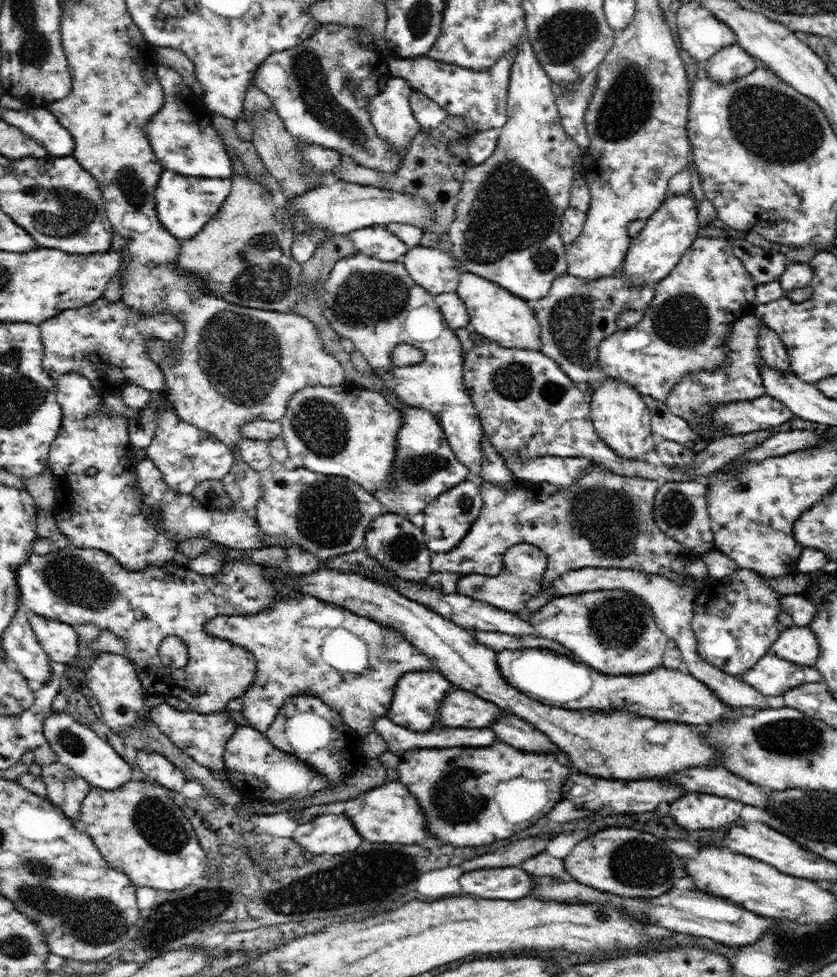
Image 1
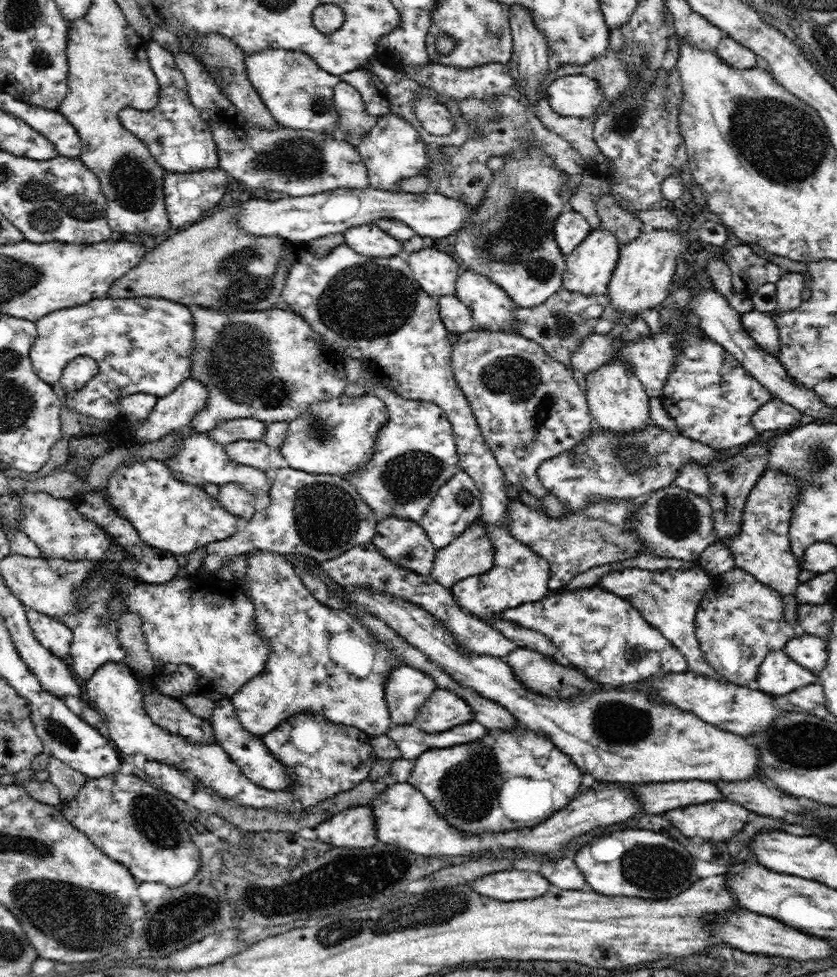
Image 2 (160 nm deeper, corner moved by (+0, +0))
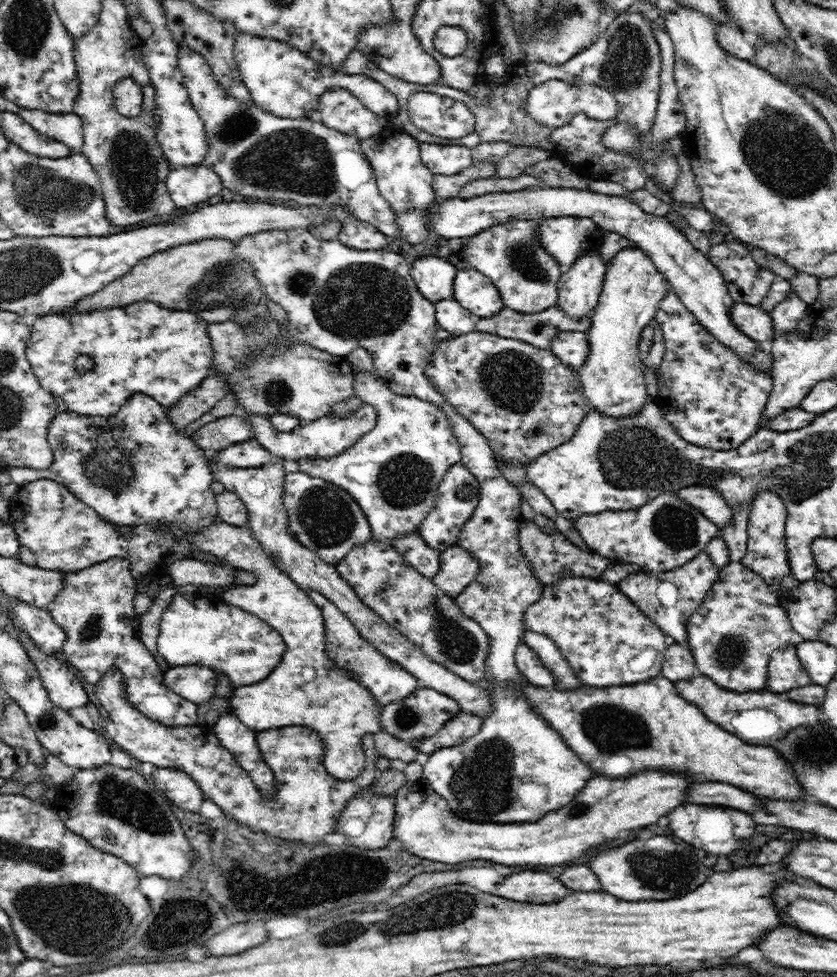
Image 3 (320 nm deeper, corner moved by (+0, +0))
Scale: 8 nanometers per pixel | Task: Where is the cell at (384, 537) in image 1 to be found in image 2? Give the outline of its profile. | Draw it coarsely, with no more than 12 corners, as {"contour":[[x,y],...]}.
{"contour":[[388,516],[375,544],[384,557],[420,575],[436,549],[419,523]]}

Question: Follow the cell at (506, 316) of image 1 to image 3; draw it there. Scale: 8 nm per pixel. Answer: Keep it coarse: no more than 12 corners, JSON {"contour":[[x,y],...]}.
{"contour":[[457,271],[453,298],[476,318],[505,307],[491,278]]}

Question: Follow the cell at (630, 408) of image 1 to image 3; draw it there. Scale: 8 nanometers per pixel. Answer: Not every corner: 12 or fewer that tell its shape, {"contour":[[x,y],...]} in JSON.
{"contour":[[635,245],[608,263],[579,371],[599,414],[649,402],[638,344],[669,289]]}

